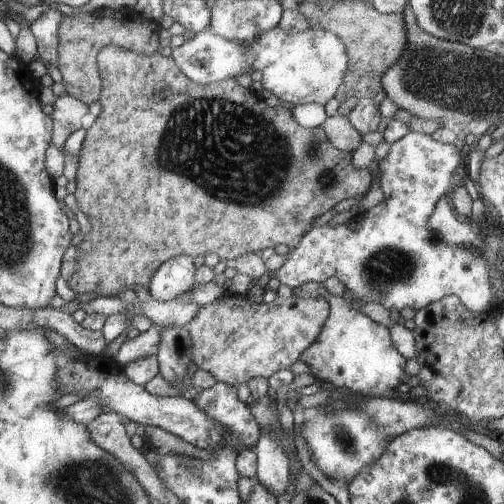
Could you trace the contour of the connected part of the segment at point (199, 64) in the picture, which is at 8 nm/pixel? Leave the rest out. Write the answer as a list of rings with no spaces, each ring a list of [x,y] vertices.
[[[275,26],[260,33],[249,45],[241,45],[203,28],[193,38],[171,48],[170,57],[189,80],[200,85],[259,70],[262,88],[294,105],[324,105],[334,96],[348,68],[348,53],[342,40],[329,31],[311,27],[298,33],[286,33]]]

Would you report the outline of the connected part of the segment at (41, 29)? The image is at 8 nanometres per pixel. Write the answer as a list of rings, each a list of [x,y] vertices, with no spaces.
[[[49,8],[29,24],[31,34],[36,40],[36,54],[43,65],[58,66],[57,27],[62,16],[57,10]]]

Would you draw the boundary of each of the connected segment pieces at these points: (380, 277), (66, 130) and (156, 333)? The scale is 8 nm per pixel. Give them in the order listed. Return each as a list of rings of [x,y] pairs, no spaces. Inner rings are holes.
[[[429,130],[422,134],[416,131],[405,133],[405,136],[390,144],[386,156],[378,162],[383,171],[379,178],[382,201],[363,212],[361,218],[347,221],[345,224],[327,222],[311,227],[271,275],[277,278],[279,284],[291,289],[309,281],[323,283],[326,278],[337,278],[343,288],[359,300],[358,303],[381,304],[388,311],[390,308],[398,311],[411,308],[418,311],[449,295],[458,296],[461,304],[470,311],[481,312],[494,308],[488,261],[477,252],[474,253],[472,248],[465,247],[465,244],[437,242],[435,233],[428,227],[428,218],[432,215],[435,202],[448,190],[451,174],[454,174],[453,170],[457,164],[459,154],[453,144],[433,140]]]
[[[61,94],[54,99],[50,116],[53,117],[52,144],[61,149],[64,140],[73,131],[80,128],[81,118],[87,112],[87,103],[78,101],[75,97]]]
[[[152,324],[137,337],[123,341],[113,360],[119,366],[123,366],[135,359],[154,355],[158,351],[161,330],[162,326]]]

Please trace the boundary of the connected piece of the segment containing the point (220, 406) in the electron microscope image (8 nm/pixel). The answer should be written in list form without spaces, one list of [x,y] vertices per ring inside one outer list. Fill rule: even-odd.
[[[216,381],[213,386],[208,389],[203,389],[201,394],[192,400],[203,412],[206,412],[213,420],[222,424],[230,435],[235,435],[238,441],[245,445],[246,448],[251,448],[260,438],[261,430],[248,405],[239,401],[236,395],[236,388],[233,385]]]

